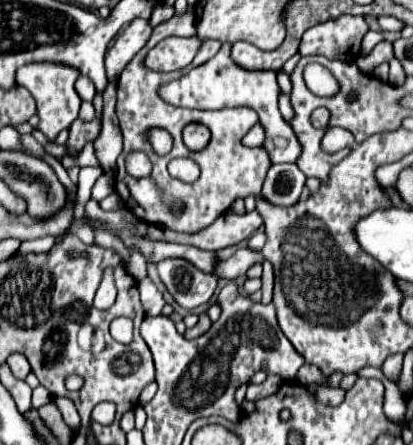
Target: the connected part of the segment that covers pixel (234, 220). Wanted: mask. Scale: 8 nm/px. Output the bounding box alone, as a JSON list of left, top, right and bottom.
[146,210,262,250]

